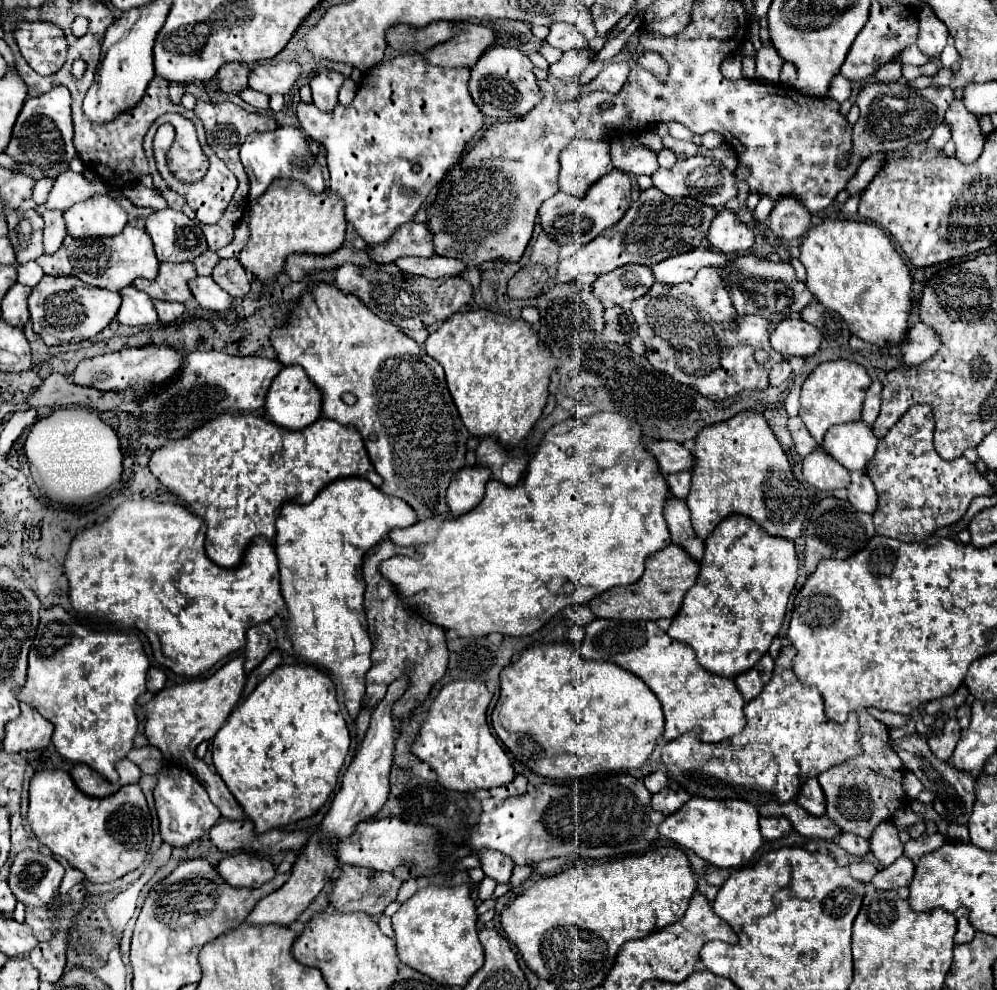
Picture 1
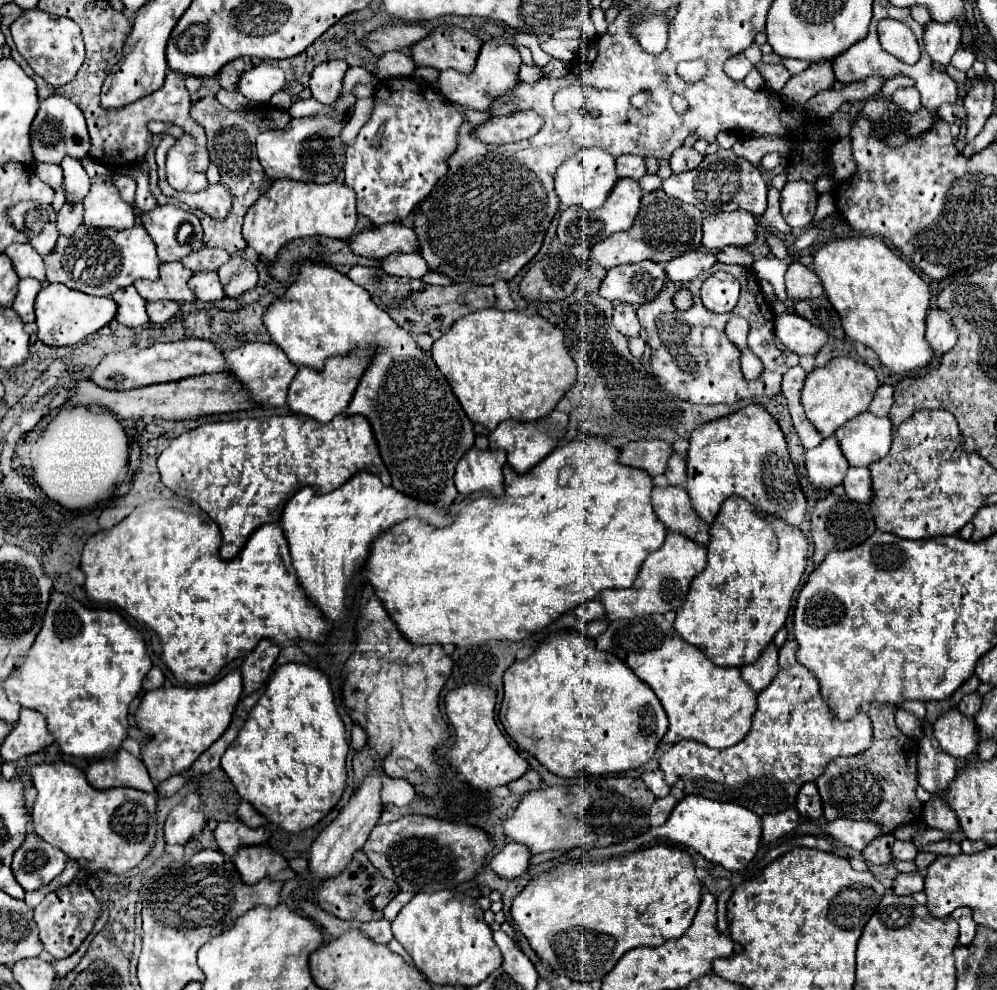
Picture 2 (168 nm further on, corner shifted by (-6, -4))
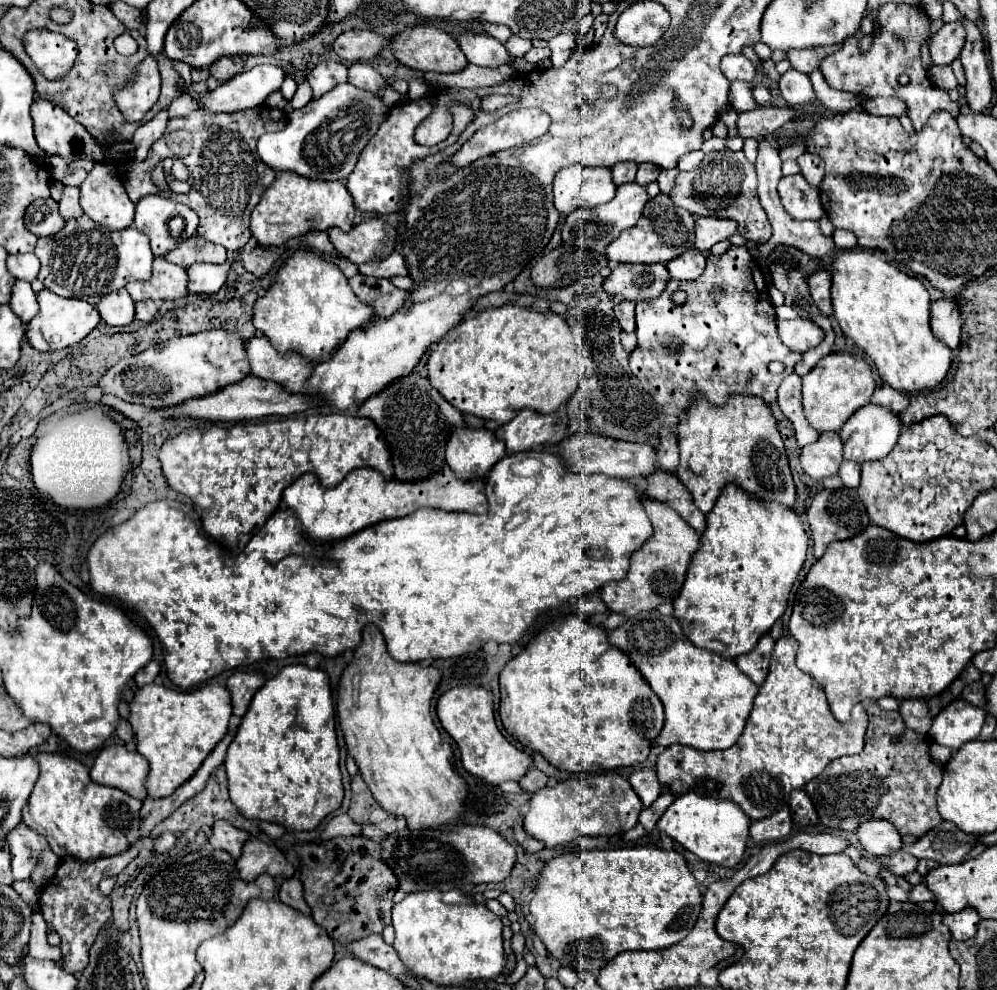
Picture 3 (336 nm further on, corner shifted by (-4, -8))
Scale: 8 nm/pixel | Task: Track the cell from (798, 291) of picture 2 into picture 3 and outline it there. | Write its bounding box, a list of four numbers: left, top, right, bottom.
[806,269,832,315]

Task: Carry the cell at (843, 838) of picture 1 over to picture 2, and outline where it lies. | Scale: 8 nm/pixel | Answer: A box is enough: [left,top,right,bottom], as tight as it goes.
[862,835,896,865]

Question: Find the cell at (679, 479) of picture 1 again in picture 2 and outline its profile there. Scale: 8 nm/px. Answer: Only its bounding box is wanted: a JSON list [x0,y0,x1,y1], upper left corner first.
[664,451,686,485]

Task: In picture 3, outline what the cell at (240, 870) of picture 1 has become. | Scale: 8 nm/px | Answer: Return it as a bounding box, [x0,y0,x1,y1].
[236,839,296,881]

